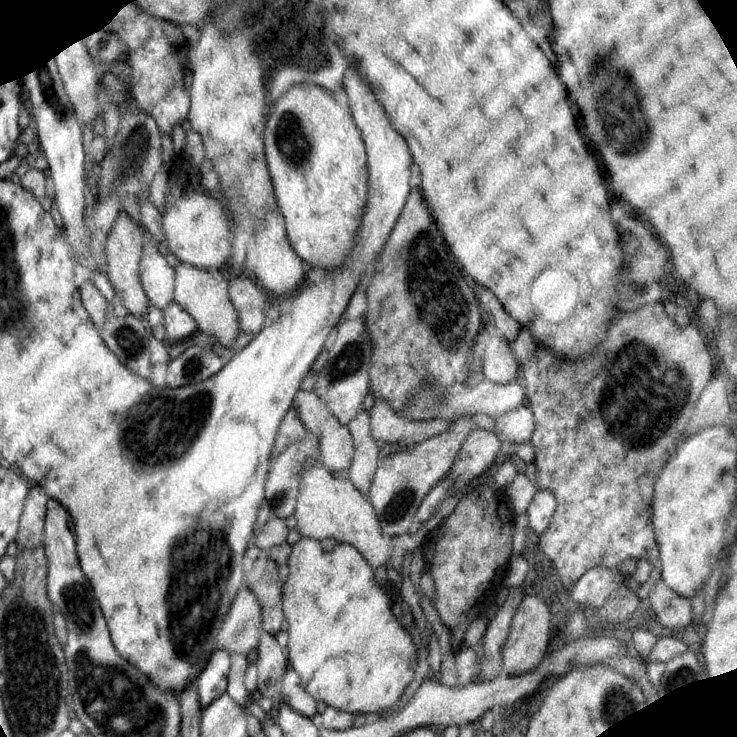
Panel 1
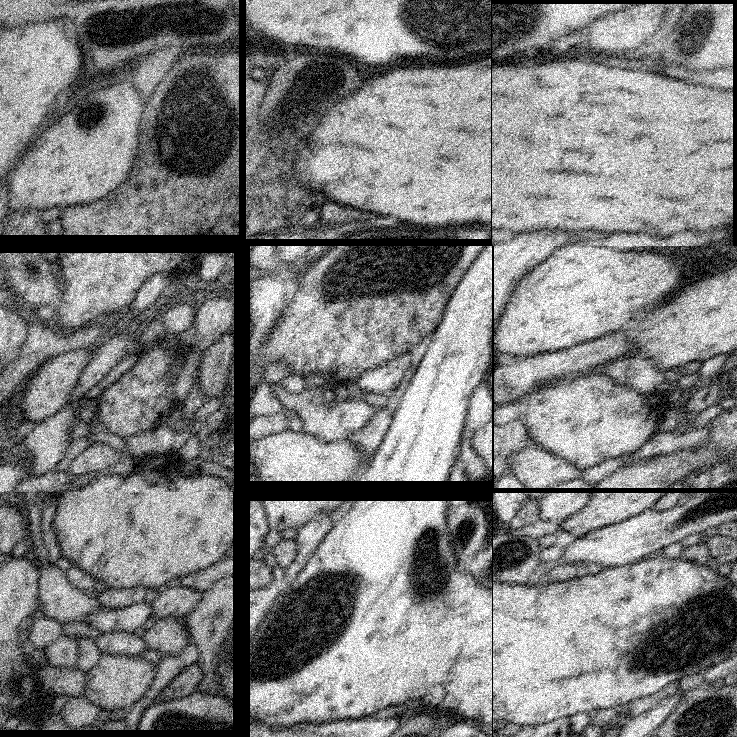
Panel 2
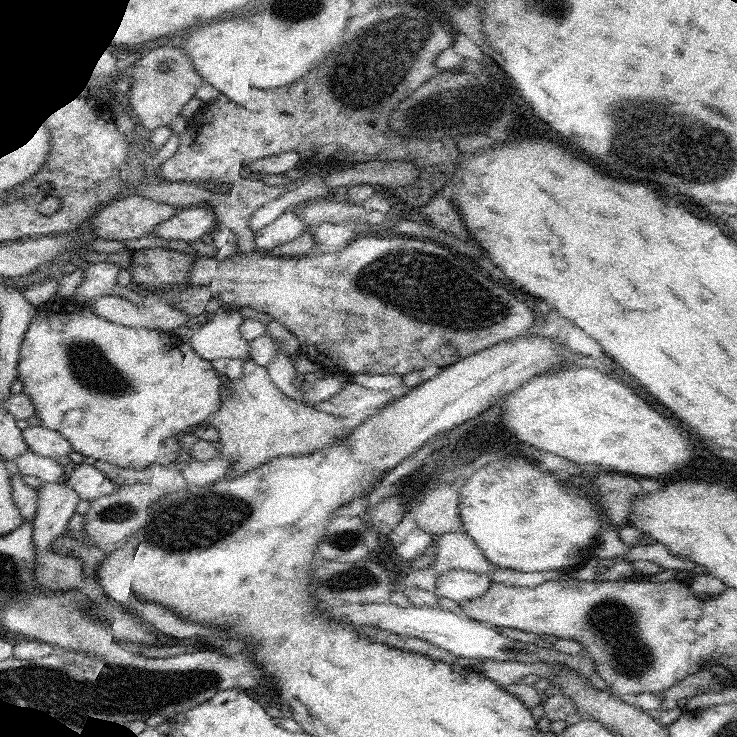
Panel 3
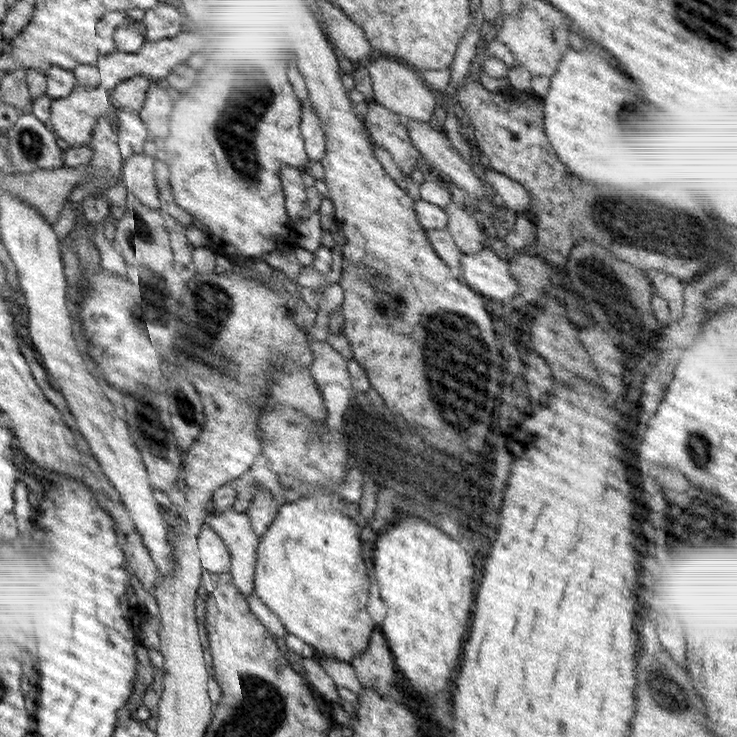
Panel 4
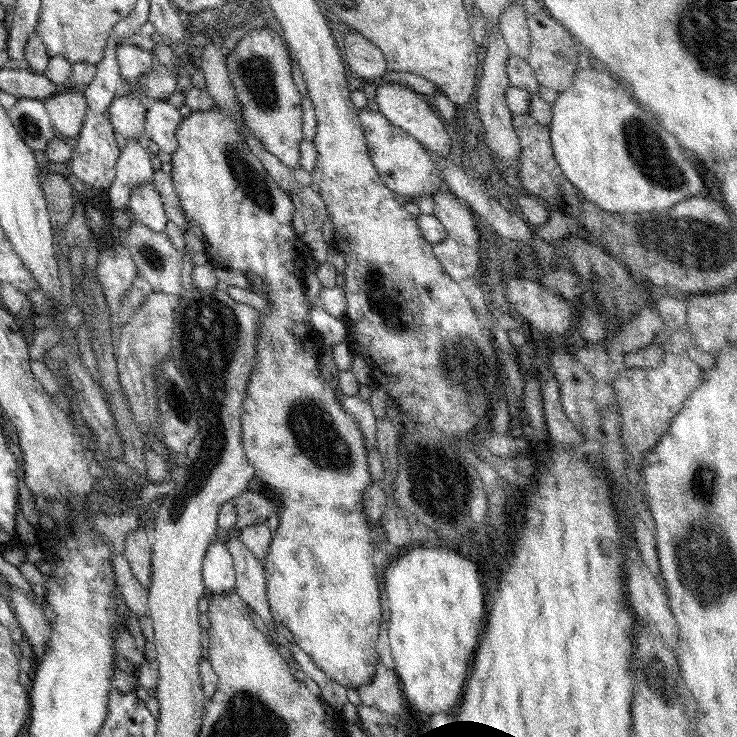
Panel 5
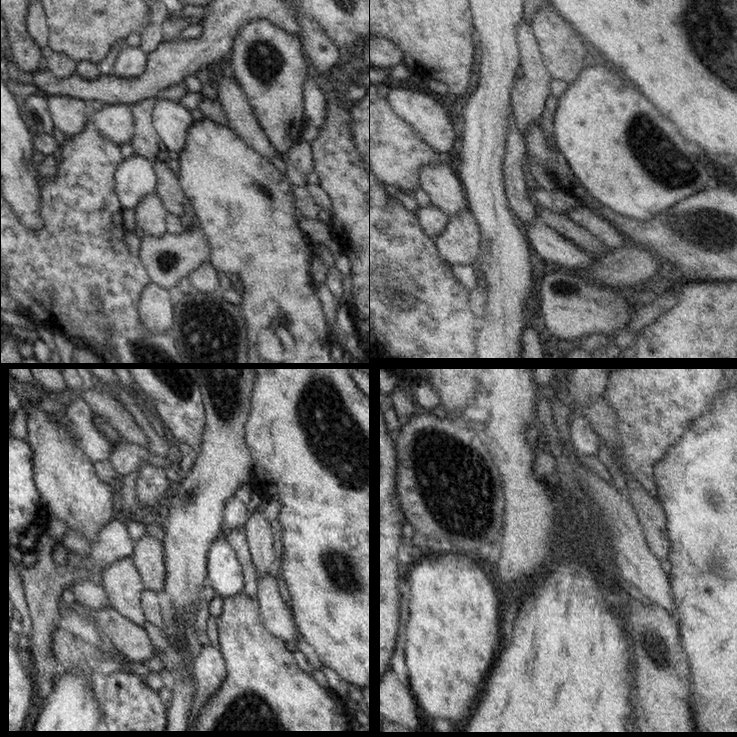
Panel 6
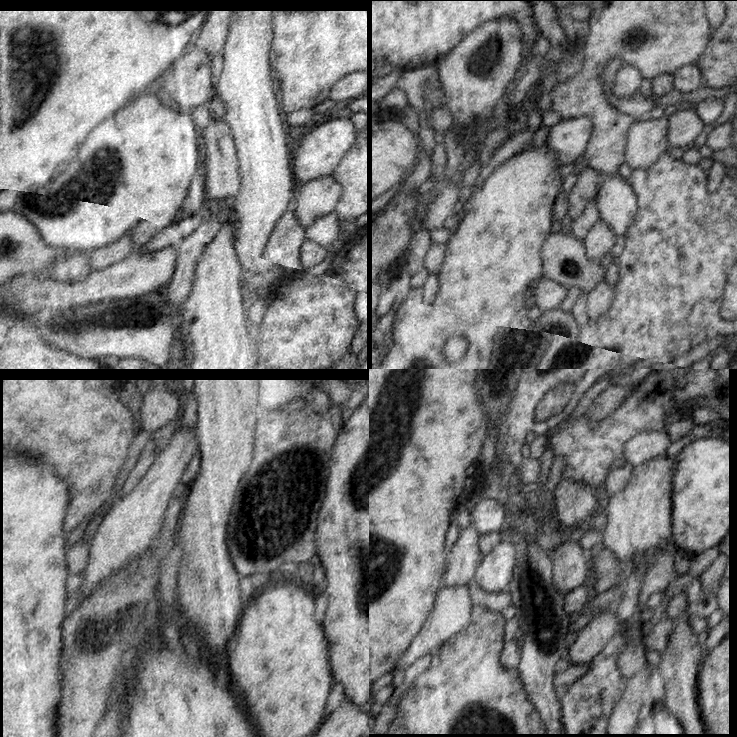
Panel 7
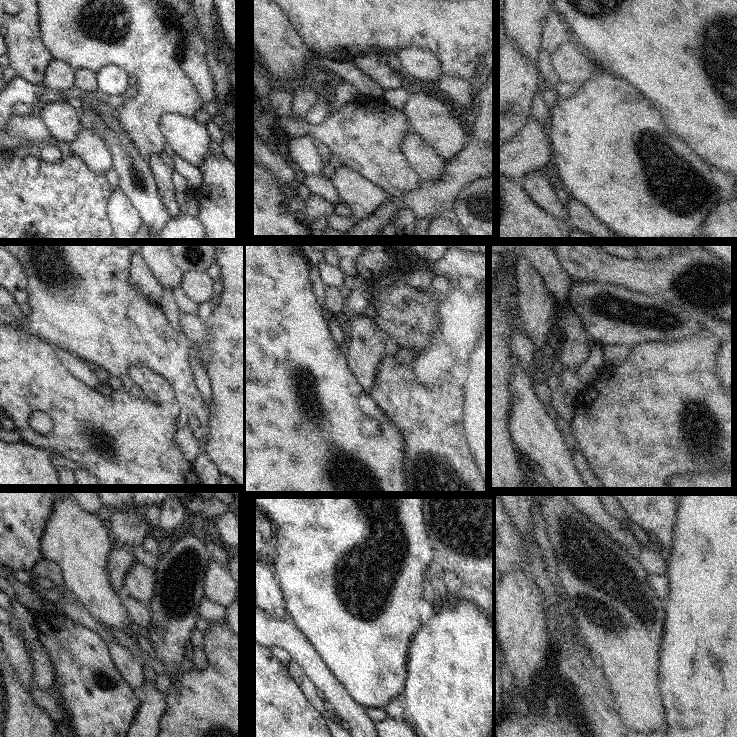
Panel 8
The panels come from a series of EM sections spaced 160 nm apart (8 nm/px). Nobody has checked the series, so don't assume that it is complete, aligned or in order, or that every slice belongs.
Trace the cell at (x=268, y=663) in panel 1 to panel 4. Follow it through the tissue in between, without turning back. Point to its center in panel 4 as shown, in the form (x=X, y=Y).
(x=137, y=172)

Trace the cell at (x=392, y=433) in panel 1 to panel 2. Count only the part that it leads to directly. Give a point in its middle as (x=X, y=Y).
(x=330, y=425)

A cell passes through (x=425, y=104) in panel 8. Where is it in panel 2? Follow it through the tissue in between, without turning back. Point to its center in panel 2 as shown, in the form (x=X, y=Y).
(x=50, y=391)

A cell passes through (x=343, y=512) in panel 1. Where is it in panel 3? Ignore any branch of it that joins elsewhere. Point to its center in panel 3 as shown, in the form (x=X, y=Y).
(x=257, y=422)

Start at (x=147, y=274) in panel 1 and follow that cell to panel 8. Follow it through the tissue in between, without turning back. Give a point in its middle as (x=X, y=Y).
(x=219, y=586)

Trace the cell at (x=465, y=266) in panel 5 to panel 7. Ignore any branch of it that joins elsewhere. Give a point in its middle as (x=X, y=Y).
(x=282, y=254)

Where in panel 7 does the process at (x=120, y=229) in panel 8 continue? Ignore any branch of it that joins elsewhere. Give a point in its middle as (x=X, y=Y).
(x=617, y=201)

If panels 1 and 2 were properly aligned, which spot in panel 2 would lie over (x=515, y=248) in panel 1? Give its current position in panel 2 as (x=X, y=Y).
(x=388, y=172)

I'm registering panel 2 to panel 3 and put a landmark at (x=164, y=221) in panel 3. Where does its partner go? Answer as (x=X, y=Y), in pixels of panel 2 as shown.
(x=100, y=360)

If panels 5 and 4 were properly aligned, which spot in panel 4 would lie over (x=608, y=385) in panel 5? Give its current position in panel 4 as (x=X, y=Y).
(x=605, y=373)

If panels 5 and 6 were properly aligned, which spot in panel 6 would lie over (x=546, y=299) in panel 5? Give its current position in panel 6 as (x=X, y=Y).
(x=547, y=288)

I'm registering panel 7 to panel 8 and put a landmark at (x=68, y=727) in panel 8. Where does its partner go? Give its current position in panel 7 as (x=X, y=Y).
(x=638, y=719)

